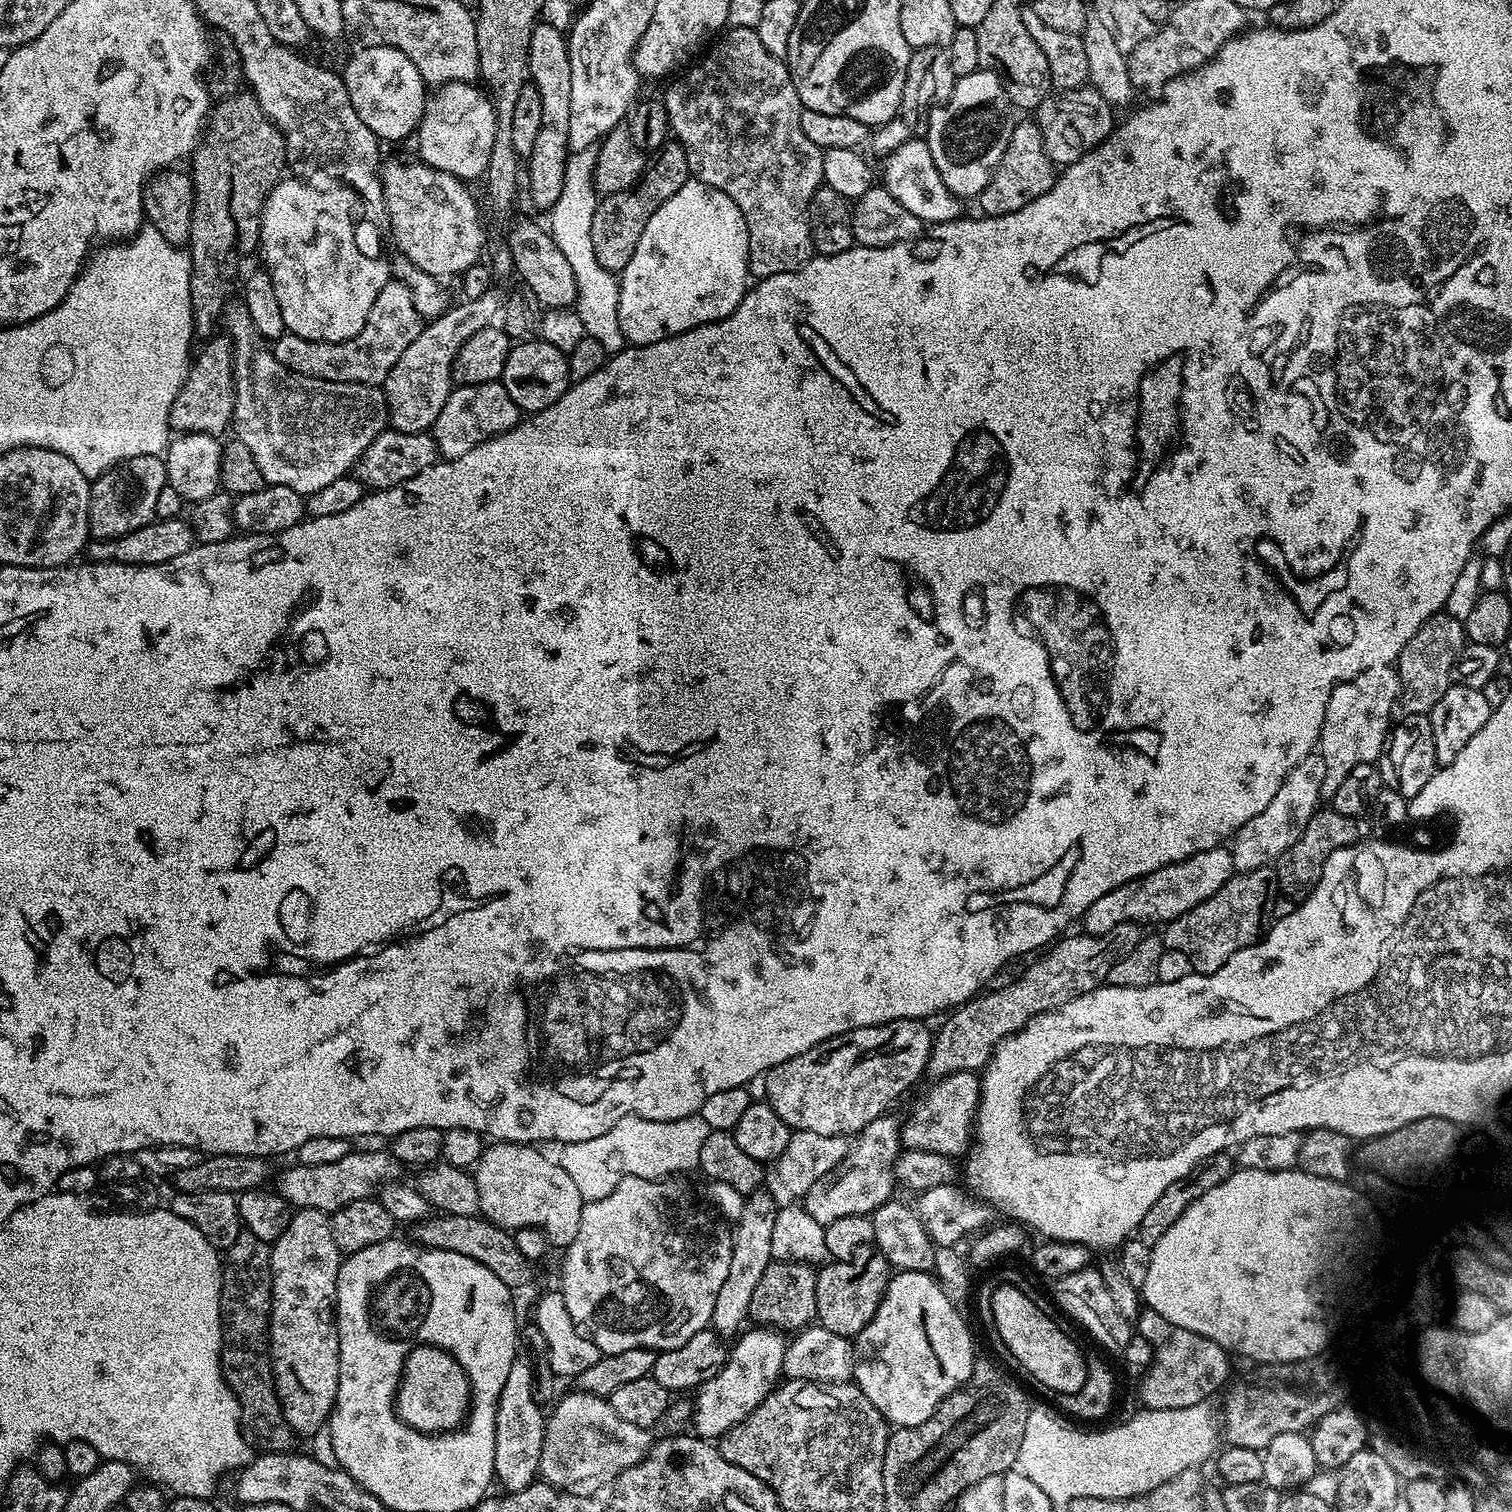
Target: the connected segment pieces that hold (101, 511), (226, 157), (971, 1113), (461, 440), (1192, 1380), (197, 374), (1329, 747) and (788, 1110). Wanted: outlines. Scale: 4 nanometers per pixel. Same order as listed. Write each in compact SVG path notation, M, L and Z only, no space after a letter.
M139 456L124 460L103 472L97 480L90 484L90 502L88 503L88 531L97 540L113 540L122 534L130 534L130 530L138 530L138 526L146 526L156 519L158 494L162 486L168 483L168 475L160 456Z
M241 90L234 96L227 96L225 100L219 101L211 109L210 115L206 121L206 127L202 133L202 139L195 152L190 157L190 175L192 177L192 191L196 194L196 201L192 207L192 221L190 222L190 234L186 241L187 251L192 258L192 277L190 278L190 298L192 299L192 327L197 337L204 336L208 338L213 335L214 329L217 327L220 319L220 313L223 312L225 304L229 303L230 296L228 291L232 288L231 276L235 274L236 267L240 264L240 259L243 256L248 256L257 251L260 247L260 211L264 205L264 200L270 194L270 190L275 184L282 179L282 173L285 171L286 161L284 158L284 136L275 126L272 125L272 120L262 110L262 106L257 102L251 91Z
M952 1072L939 1077L925 1096L912 1104L912 1113L903 1117L900 1138L905 1149L913 1148L930 1154L953 1158L969 1151L974 1136L976 1111L980 1105L980 1076L976 1072Z
M503 383L494 384L461 384L453 387L452 393L446 398L446 406L442 406L438 418L432 424L430 435L433 442L436 443L436 451L443 459L457 460L462 458L462 454L470 454L474 446L486 442L491 436L497 436L503 432L509 432L512 427L520 423L522 413L520 407L506 394Z
M1184 1328L1184 1348L1152 1350L1152 1363L1147 1366L1144 1381L1140 1384L1140 1400L1144 1408L1174 1410L1203 1404L1209 1399L1208 1388L1218 1388L1228 1378L1229 1353L1210 1338L1202 1338L1202 1334Z
M223 334L213 335L205 344L208 345L201 352L199 349L195 353L194 363L189 367L188 376L174 398L174 406L170 406L168 423L173 433L201 432L202 434L219 437L220 431L223 428L227 429L232 423L234 394L236 393L234 390L234 370L232 369L232 345L228 337Z
M1375 664L1370 670L1362 670L1354 679L1341 680L1336 685L1326 706L1318 745L1318 754L1326 762L1321 797L1331 798L1334 790L1342 786L1342 778L1346 778L1354 766L1379 761L1394 720L1394 705L1399 692L1399 674L1392 664Z
M923 1019L891 1020L878 1026L855 1028L846 1034L832 1036L818 1046L774 1066L762 1077L766 1103L788 1124L789 1129L798 1132L813 1132L827 1136L855 1137L874 1118L885 1115L888 1108L903 1092L916 1084L916 1079L925 1075L928 1060L932 1057L933 1029L927 1028Z

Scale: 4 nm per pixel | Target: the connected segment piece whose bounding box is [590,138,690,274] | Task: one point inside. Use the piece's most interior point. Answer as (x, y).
(619, 218)

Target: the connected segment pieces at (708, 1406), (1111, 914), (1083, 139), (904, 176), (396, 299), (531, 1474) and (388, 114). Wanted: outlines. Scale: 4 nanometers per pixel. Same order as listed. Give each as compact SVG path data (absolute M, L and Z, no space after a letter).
M752 1326L746 1332L733 1346L728 1361L720 1364L718 1374L695 1389L696 1408L694 1404L690 1412L690 1424L696 1427L693 1428L695 1435L702 1440L719 1441L721 1436L738 1426L738 1422L754 1414L761 1402L778 1387L784 1371L784 1355L788 1349L785 1337L777 1329L763 1326Z
M1227 847L1202 850L1189 860L1162 866L1142 878L1131 880L1110 890L1110 894L1102 894L1098 902L1094 902L1085 910L1082 917L1083 931L1089 936L1097 936L1106 934L1114 930L1114 926L1123 924L1163 925L1186 914L1186 910L1201 904L1203 900L1210 898L1210 894L1222 890L1222 886L1233 875L1232 854Z
M1091 86L1075 88L1069 92L1056 90L1049 94L1034 109L1034 119L1036 125L1042 130L1042 142L1046 146L1046 154L1053 165L1073 164L1078 162L1078 158L1097 148L1112 132L1114 127L1112 113L1114 108Z
M927 139L907 140L905 144L898 146L898 150L883 157L882 164L884 189L894 194L894 198L898 198L898 202L902 202L902 206L906 206L906 210L910 210L910 214L917 216L925 225L935 226L945 224L948 220L961 219L961 197L954 195L946 186L946 182L942 182L942 174L938 174L938 166L934 166L934 158L930 158Z
M392 278L386 286L382 286L382 294L378 294L366 318L366 326L362 326L354 338L331 344L285 334L274 341L274 351L276 360L282 362L290 372L334 382L380 386L390 374L394 362L402 358L406 346L418 338L421 327L422 317L418 310L414 310L414 298L410 290L400 280Z
M518 1358L510 1366L506 1386L502 1386L502 1394L498 1398L494 1430L494 1470L495 1479L504 1487L501 1489L505 1493L529 1488L537 1479L540 1470L546 1412L534 1398L535 1385L533 1361Z
M383 42L375 43L369 48L358 49L349 58L348 65L342 68L346 94L350 94L358 118L370 126L377 140L404 140L408 135L409 139L419 129L420 119L424 116L424 79L418 74L418 66L414 66L402 50Z

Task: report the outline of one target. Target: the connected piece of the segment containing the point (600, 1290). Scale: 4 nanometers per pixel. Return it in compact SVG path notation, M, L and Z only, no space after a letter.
M627 1176L606 1194L606 1198L589 1200L582 1210L582 1222L578 1222L578 1234L574 1234L574 1242L566 1245L568 1252L564 1256L564 1265L560 1268L560 1284L558 1290L566 1302L566 1310L570 1310L570 1318L579 1324L592 1341L600 1347L605 1356L610 1354L622 1354L622 1350L634 1350L635 1348L651 1348L657 1353L666 1350L674 1350L690 1338L700 1336L703 1328L706 1329L712 1323L714 1314L714 1302L718 1302L718 1290L722 1290L722 1282L726 1282L726 1274L730 1270L730 1258L732 1257L732 1232L729 1225L700 1224L700 1212L692 1201L692 1192L683 1184L680 1178L661 1178L659 1180L647 1180L637 1176Z

